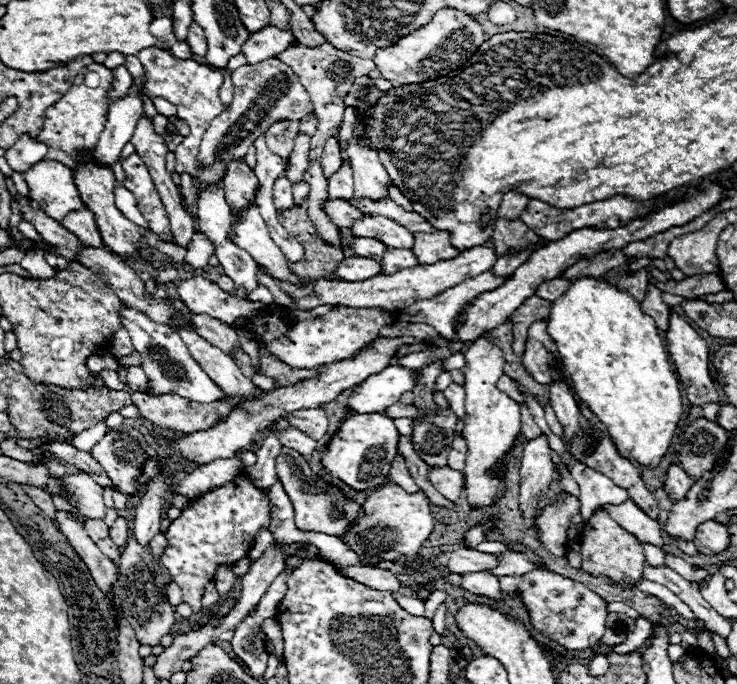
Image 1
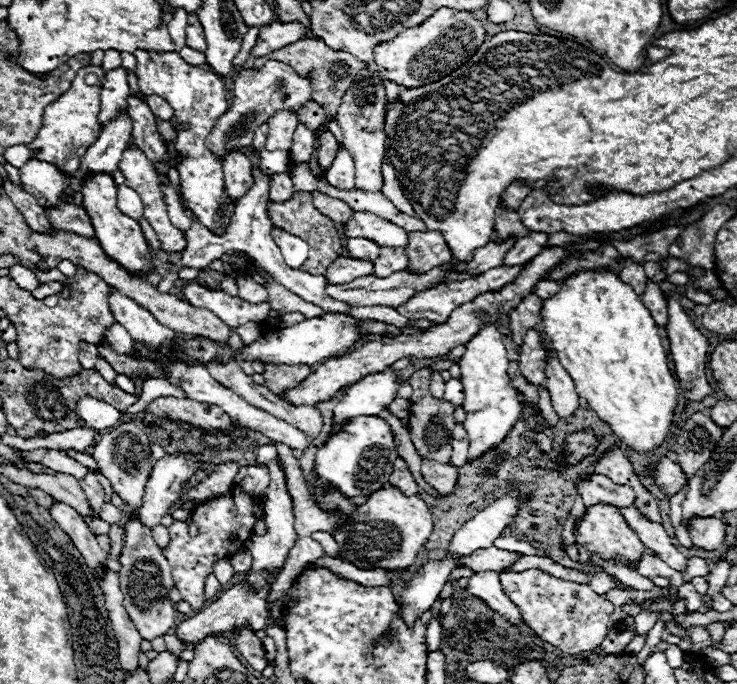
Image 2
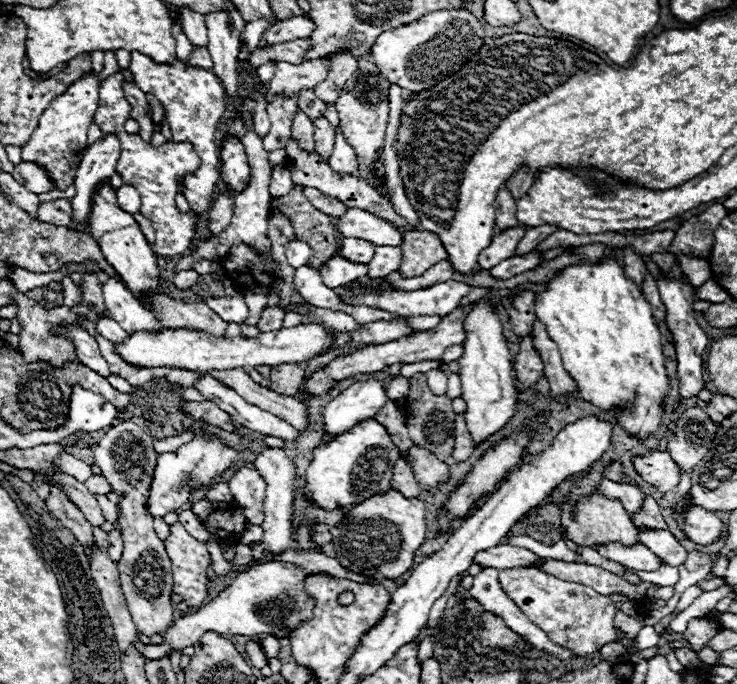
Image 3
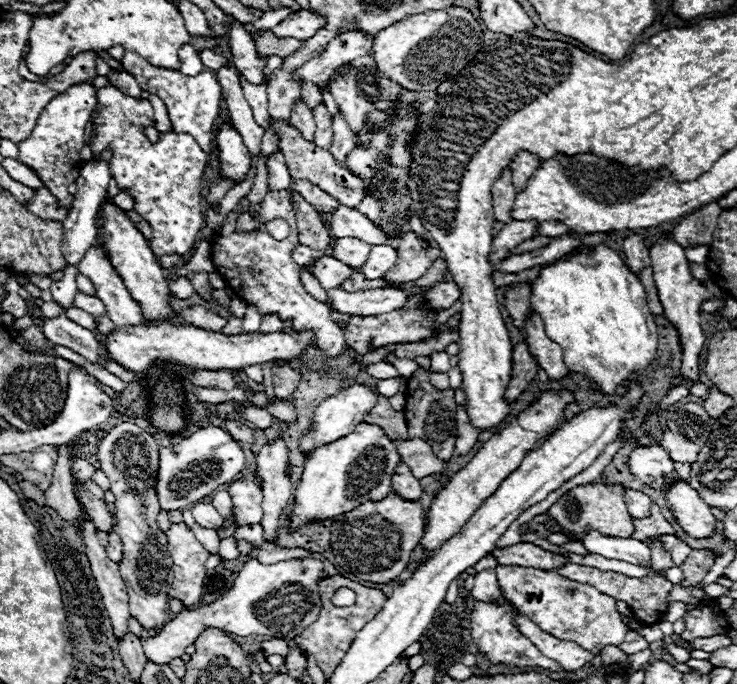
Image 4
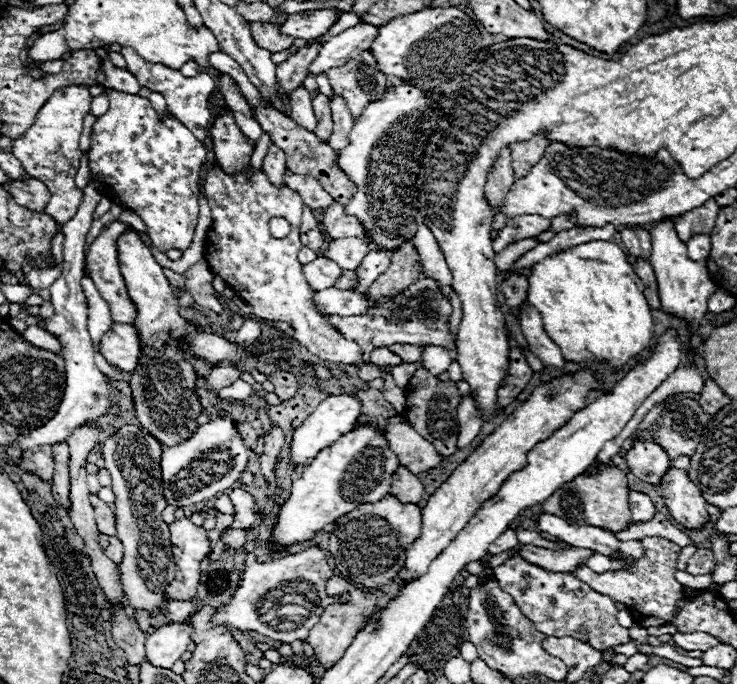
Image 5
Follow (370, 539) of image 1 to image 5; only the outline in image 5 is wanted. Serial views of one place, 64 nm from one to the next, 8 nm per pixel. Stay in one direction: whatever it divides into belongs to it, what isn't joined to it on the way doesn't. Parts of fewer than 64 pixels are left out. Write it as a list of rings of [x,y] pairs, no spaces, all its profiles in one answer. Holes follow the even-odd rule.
[[[400,466],[394,474],[390,494],[380,502],[360,504],[354,512],[340,516],[330,528],[328,552],[332,556],[334,572],[344,576],[344,580],[352,580],[364,588],[382,588],[404,566],[406,546],[420,536],[422,514],[416,504],[424,496],[424,486],[408,468]]]

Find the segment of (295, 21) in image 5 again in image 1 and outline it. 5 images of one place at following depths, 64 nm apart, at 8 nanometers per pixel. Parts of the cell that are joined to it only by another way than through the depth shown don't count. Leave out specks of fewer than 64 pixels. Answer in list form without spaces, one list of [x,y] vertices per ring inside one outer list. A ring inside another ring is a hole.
[[[276,26],[262,28],[260,32],[254,32],[246,44],[242,46],[242,54],[246,56],[248,64],[258,64],[262,60],[274,58],[276,54],[284,52],[284,48],[296,44],[292,28],[280,30]]]

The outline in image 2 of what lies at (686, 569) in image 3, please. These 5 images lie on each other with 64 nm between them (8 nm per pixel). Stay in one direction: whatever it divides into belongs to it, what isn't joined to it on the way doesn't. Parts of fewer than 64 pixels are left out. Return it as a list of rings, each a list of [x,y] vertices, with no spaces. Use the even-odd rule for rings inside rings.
[[[692,556],[692,558],[688,558],[688,566],[686,566],[686,570],[682,572],[682,578],[684,578],[686,582],[692,582],[692,578],[696,578],[696,576],[706,576],[708,572],[710,572],[708,562],[706,562],[704,558]]]

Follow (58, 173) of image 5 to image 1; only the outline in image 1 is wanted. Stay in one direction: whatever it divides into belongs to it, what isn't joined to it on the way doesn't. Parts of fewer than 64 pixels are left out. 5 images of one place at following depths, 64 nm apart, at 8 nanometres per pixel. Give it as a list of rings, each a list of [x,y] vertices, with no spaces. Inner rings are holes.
[[[90,64],[82,70],[82,74],[76,76],[74,86],[56,104],[52,104],[52,108],[48,108],[44,128],[36,136],[36,140],[40,140],[42,144],[48,144],[48,156],[44,156],[46,160],[56,160],[56,162],[68,166],[70,170],[74,170],[78,166],[80,154],[88,152],[96,146],[96,142],[104,130],[104,122],[106,122],[106,114],[108,114],[106,92],[108,92],[112,80],[114,78],[112,78],[112,72],[108,68],[104,68],[102,64]],[[86,72],[98,72],[100,74],[100,86],[98,88],[84,86],[84,74]]]

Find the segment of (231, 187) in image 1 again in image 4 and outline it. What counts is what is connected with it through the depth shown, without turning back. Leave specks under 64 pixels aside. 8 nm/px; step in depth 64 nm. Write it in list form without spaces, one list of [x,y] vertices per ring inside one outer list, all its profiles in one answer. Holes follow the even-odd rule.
[[[222,124],[216,134],[216,156],[224,178],[242,182],[250,170],[250,152],[232,124]]]

